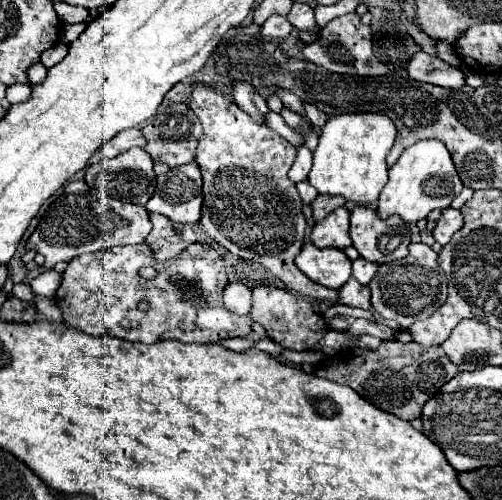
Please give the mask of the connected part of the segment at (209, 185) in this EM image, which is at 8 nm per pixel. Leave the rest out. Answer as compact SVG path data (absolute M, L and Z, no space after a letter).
M197 85L189 107L193 109L193 113L199 117L201 125L203 125L203 137L199 139L199 147L197 147L197 155L195 155L195 161L203 175L203 195L205 195L203 217L201 217L203 231L211 239L219 241L233 255L261 263L279 281L283 281L289 289L293 289L305 297L311 297L311 299L329 299L329 301L337 303L339 293L335 289L327 289L319 283L313 283L295 265L295 255L303 247L305 227L307 227L305 217L301 213L299 193L287 177L287 171L289 171L291 163L295 161L295 147L289 141L285 141L281 135L277 135L275 131L253 123L251 117L245 115L237 107L237 103L225 99L223 95L215 93L209 87Z

